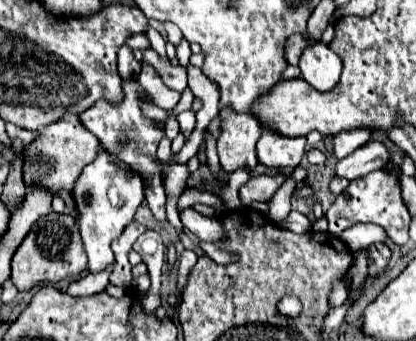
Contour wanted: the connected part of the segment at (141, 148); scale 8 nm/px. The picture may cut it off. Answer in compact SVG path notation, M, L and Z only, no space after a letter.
M125 79L123 83L123 101L121 105L109 105L109 101L95 101L87 111L79 115L81 125L89 129L99 139L99 145L105 153L113 155L125 169L141 171L141 175L151 175L145 181L145 201L157 221L165 221L165 189L161 181L161 167L155 163L155 151L159 141L163 139L163 127L155 121L147 119L141 111L141 101L151 101L147 91L139 85L137 79Z

